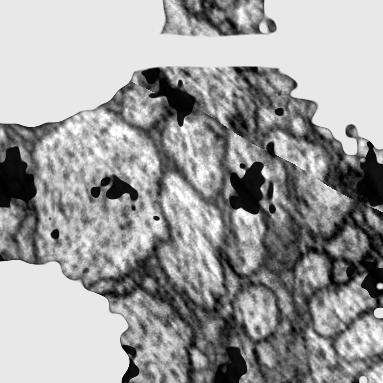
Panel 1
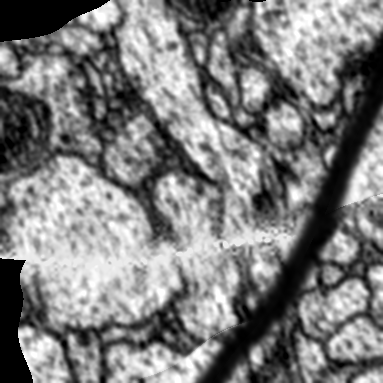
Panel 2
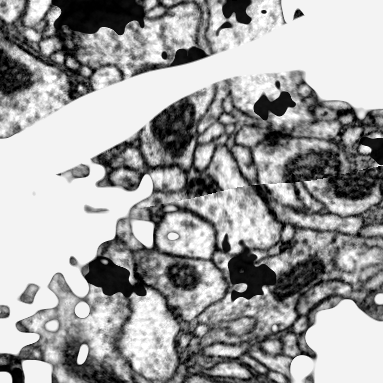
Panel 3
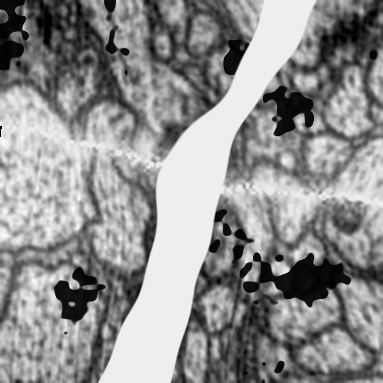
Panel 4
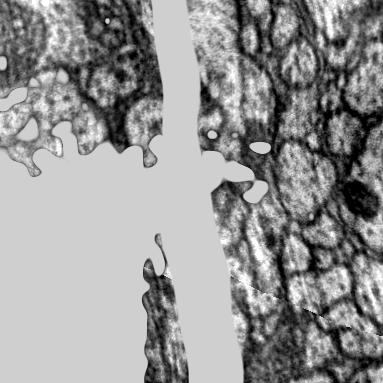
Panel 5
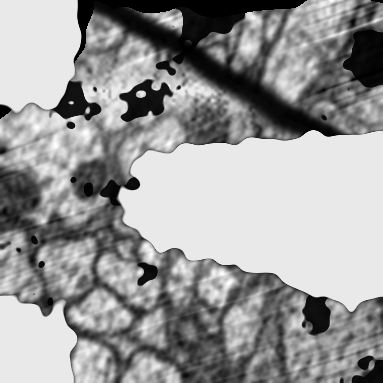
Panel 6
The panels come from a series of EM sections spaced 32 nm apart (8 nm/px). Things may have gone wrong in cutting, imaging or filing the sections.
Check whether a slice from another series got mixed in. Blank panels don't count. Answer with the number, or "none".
3

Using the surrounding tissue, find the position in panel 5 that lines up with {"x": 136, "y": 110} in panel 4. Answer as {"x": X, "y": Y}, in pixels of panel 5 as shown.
{"x": 222, "y": 109}

